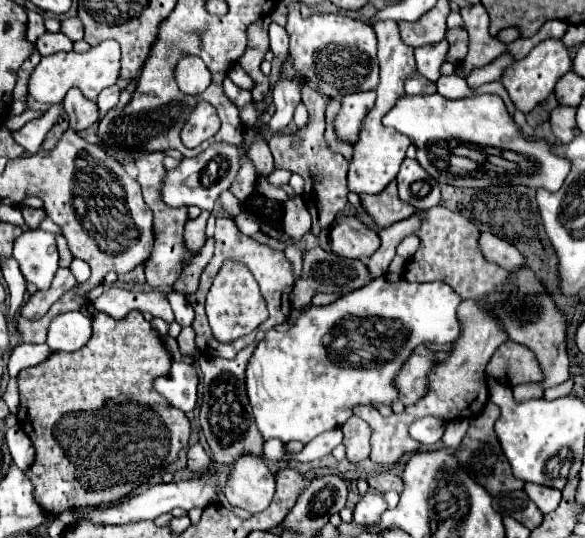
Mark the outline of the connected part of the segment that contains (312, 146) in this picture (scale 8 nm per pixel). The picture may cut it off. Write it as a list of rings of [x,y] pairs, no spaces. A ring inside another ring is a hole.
[[[288,56],[284,62],[284,68],[280,72],[280,78],[284,80],[298,80],[300,82],[300,92],[302,92],[302,102],[308,108],[308,124],[292,134],[274,134],[268,140],[268,146],[274,156],[274,166],[276,168],[286,168],[296,172],[306,180],[306,190],[304,190],[304,202],[308,206],[308,212],[312,214],[312,232],[318,234],[322,228],[328,228],[336,212],[340,212],[346,202],[348,202],[348,188],[346,188],[346,172],[348,172],[348,162],[344,160],[342,154],[332,152],[330,146],[326,144],[324,130],[326,130],[326,118],[324,118],[324,108],[328,98],[324,98],[320,92],[312,90],[306,86],[304,78],[294,70],[292,58]]]

